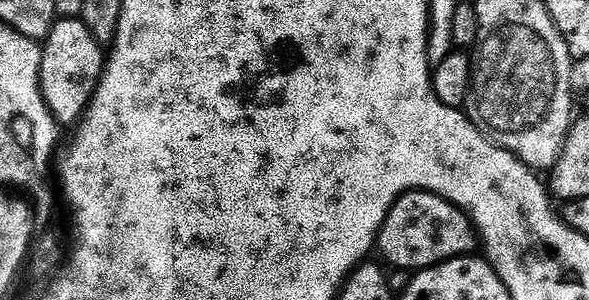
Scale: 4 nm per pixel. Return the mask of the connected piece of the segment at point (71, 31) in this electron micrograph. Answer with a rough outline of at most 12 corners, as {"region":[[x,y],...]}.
{"region":[[83,19],[48,32],[39,85],[61,126],[83,117],[106,57]]}

